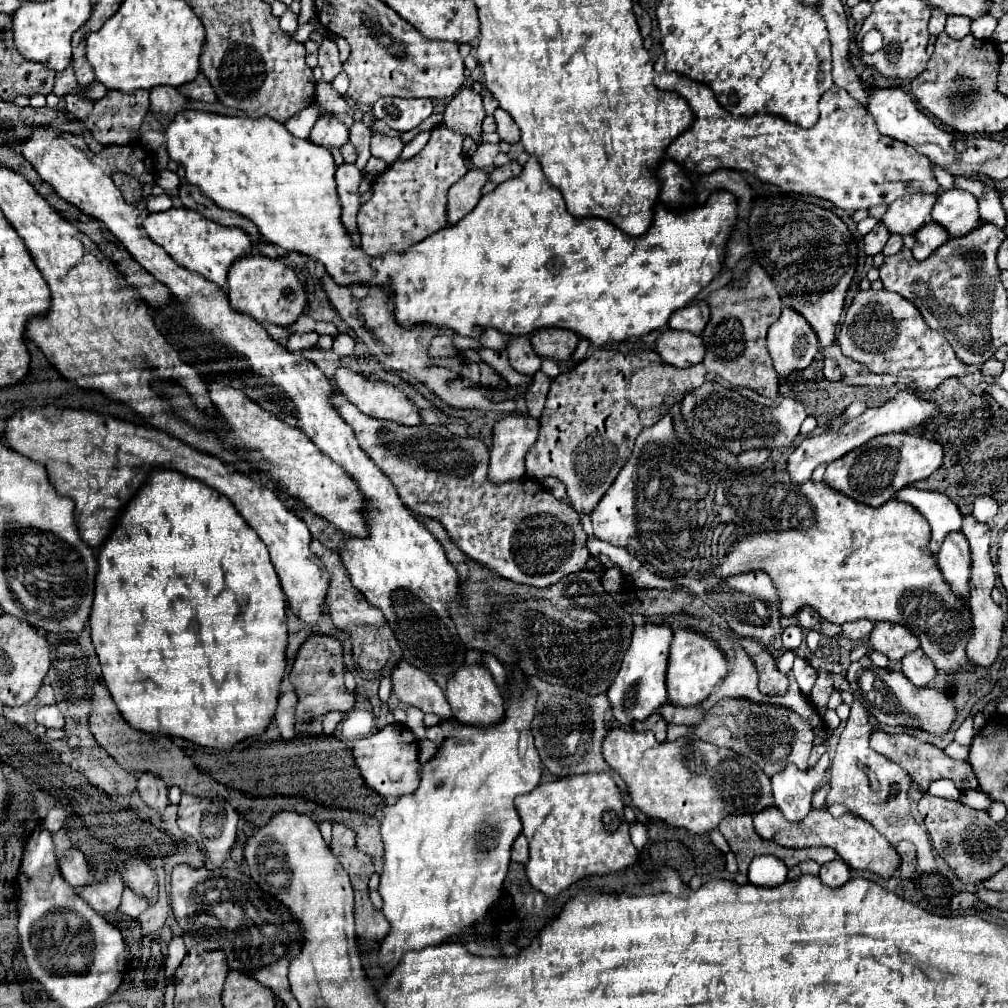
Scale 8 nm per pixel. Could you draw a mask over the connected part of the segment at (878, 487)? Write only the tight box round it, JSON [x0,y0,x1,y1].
[824,433,942,507]

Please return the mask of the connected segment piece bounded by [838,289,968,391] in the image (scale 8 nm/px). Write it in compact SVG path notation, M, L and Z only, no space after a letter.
M868 289L854 295L844 313L838 345L846 357L866 365L872 373L888 373L894 377L912 379L912 383L922 391L936 389L948 377L962 377L968 369L956 357L946 337L938 331L932 331L910 301L886 289Z

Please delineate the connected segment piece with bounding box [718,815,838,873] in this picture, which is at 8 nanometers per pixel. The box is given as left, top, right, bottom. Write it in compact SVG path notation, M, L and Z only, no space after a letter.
M730 815L720 823L718 831L728 841L730 851L736 855L740 873L746 873L750 861L758 855L774 855L782 859L788 869L792 869L794 865L806 859L814 859L818 865L824 865L838 857L834 849L828 849L828 847L808 847L798 851L798 849L780 847L774 841L766 841L754 831L754 823L750 815Z

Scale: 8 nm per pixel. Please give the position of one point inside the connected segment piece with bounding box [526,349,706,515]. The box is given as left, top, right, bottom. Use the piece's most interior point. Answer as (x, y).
(593, 414)

